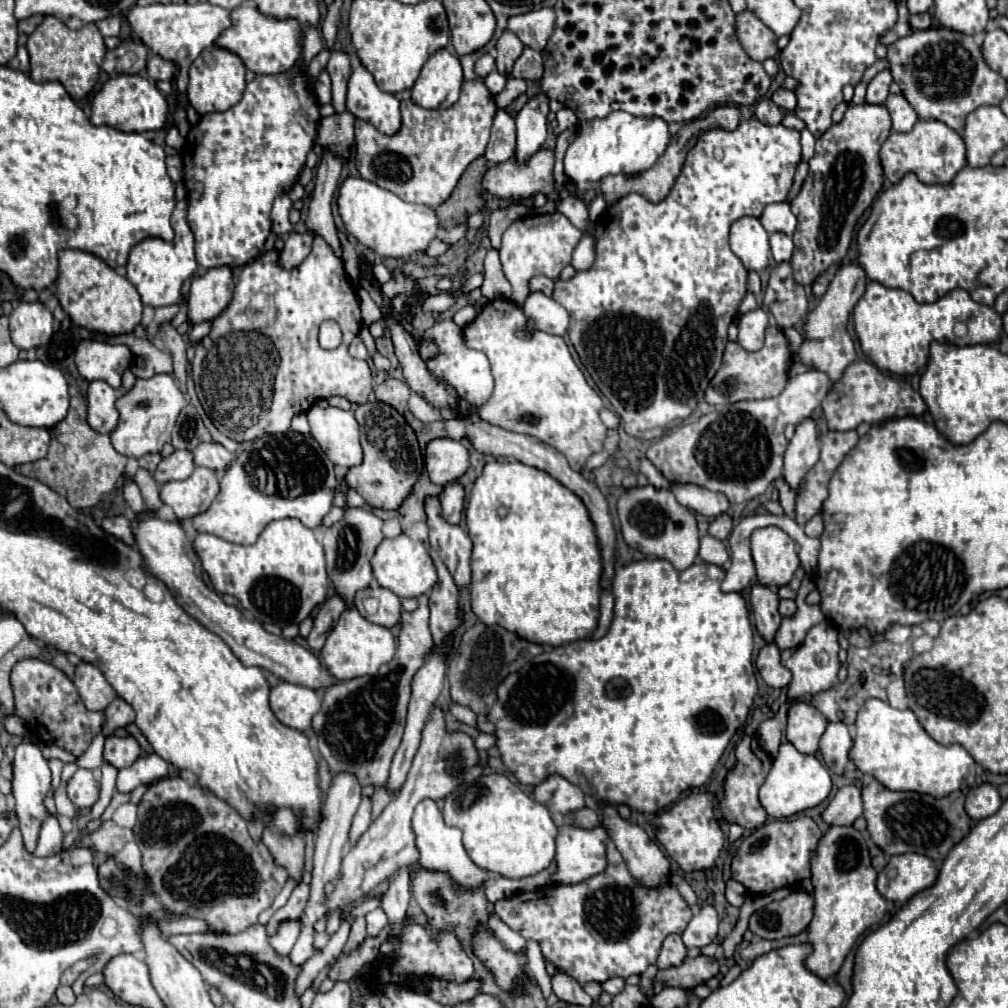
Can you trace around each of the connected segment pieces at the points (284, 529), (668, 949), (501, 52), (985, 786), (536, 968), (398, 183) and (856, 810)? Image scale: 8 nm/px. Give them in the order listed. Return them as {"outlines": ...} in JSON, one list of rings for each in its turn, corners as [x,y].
{"outlines":[[[[296,519],[272,521],[258,541],[248,547],[228,543],[210,533],[198,533],[194,551],[198,551],[214,589],[220,595],[234,595],[260,623],[274,623],[278,627],[298,625],[328,597],[324,549],[316,541],[314,531]]],[[[668,935],[662,943],[660,957],[656,961],[658,969],[668,969],[668,967],[678,967],[686,957],[686,947],[680,939],[680,935]]],[[[504,31],[496,43],[496,69],[498,69],[498,73],[510,75],[522,49],[524,49],[522,41],[512,31]]],[[[982,783],[974,789],[968,791],[966,795],[966,813],[972,817],[972,819],[984,819],[984,817],[990,817],[998,811],[1002,799],[1000,799],[1000,793],[994,785],[990,783]]],[[[528,941],[528,975],[542,987],[542,993],[548,999],[552,995],[550,977],[546,973],[546,963],[536,941]]],[[[482,79],[464,81],[460,99],[448,109],[424,109],[406,99],[402,107],[402,127],[394,135],[382,135],[372,123],[356,119],[354,161],[366,181],[396,193],[408,203],[440,207],[454,191],[464,169],[484,155],[496,103]]],[[[846,785],[830,799],[828,807],[822,811],[822,821],[826,825],[846,825],[850,827],[862,815],[860,789]]]]}

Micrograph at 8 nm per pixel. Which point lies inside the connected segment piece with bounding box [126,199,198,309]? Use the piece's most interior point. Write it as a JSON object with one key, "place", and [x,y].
{"place":[157,268]}

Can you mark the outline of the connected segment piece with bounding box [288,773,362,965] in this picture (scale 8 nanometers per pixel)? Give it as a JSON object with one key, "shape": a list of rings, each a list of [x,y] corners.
{"shape":[[[340,773],[338,777],[332,779],[330,791],[328,791],[328,795],[324,799],[320,823],[318,823],[318,829],[316,829],[316,851],[314,851],[314,869],[312,869],[312,883],[310,883],[310,899],[308,899],[308,903],[304,907],[300,937],[298,937],[296,945],[292,947],[292,951],[288,955],[294,965],[304,965],[310,957],[314,957],[316,953],[320,953],[320,949],[314,947],[314,937],[316,937],[314,923],[328,913],[324,885],[330,883],[330,881],[334,881],[338,877],[340,861],[342,861],[342,847],[348,841],[348,831],[350,831],[350,825],[352,825],[352,817],[354,817],[354,813],[356,813],[356,809],[360,805],[360,799],[362,799],[360,791],[362,791],[362,787],[360,787],[360,783],[358,783],[358,779],[354,775]]]}

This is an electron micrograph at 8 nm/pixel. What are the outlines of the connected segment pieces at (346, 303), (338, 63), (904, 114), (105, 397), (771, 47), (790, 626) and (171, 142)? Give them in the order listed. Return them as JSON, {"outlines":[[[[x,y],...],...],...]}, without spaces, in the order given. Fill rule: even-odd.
{"outlines":[[[[322,237],[314,239],[310,255],[298,267],[282,267],[278,249],[270,249],[262,257],[242,267],[230,305],[212,321],[214,327],[210,335],[206,335],[196,349],[196,357],[192,361],[194,379],[202,379],[202,351],[206,351],[206,343],[210,343],[210,339],[218,339],[218,335],[226,335],[226,331],[234,331],[234,327],[246,327],[246,331],[250,331],[250,319],[246,317],[244,309],[256,293],[272,295],[276,301],[276,317],[272,325],[258,329],[262,331],[262,335],[266,335],[266,339],[270,339],[270,343],[274,343],[274,351],[278,351],[278,367],[274,367],[274,387],[270,387],[270,403],[266,403],[266,411],[258,415],[258,423],[250,423],[246,431],[230,431],[226,423],[218,423],[216,429],[220,433],[244,443],[266,433],[288,431],[292,417],[298,413],[306,413],[318,399],[340,395],[354,405],[362,405],[372,397],[374,389],[368,362],[354,359],[348,353],[350,341],[360,333],[362,327],[356,287],[350,283],[344,271],[344,261],[334,255],[332,247]],[[326,319],[334,319],[344,333],[342,345],[334,351],[326,351],[318,345],[318,327]]],[[[332,51],[332,57],[326,65],[330,79],[332,79],[332,105],[338,113],[344,111],[344,101],[346,101],[346,83],[352,73],[350,69],[350,57],[344,51]]],[[[888,95],[886,109],[890,111],[894,131],[910,131],[914,127],[914,123],[918,121],[916,111],[910,107],[910,103],[904,99],[904,95]]],[[[131,368],[124,371],[122,385],[118,389],[110,387],[104,381],[94,381],[88,387],[88,423],[98,433],[112,433],[118,425],[116,401],[126,395],[136,383]]],[[[750,11],[736,15],[736,31],[738,31],[738,39],[744,47],[744,51],[754,61],[774,59],[780,53],[780,49],[776,45],[778,37]]],[[[806,575],[801,582],[795,599],[797,604],[796,613],[792,617],[782,619],[782,625],[780,625],[780,629],[774,637],[774,643],[780,651],[798,647],[802,643],[802,639],[806,637],[806,633],[824,619],[822,609],[818,605],[808,605],[805,601],[807,595],[815,588],[814,580]]],[[[175,126],[170,127],[166,137],[166,144],[179,150],[182,149],[184,143],[185,139],[179,134],[178,129]]]]}

